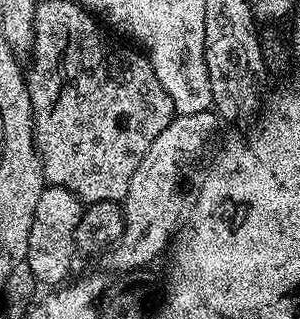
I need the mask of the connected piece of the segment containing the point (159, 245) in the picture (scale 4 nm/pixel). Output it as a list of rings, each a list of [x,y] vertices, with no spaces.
[[[211,110],[193,115],[175,114],[169,125],[160,131],[129,180],[128,191],[122,200],[125,227],[120,241],[112,247],[114,249],[106,259],[108,266],[118,271],[138,269],[167,250],[184,217],[180,191],[182,171],[188,161],[201,153],[216,123],[218,124],[217,116]]]

